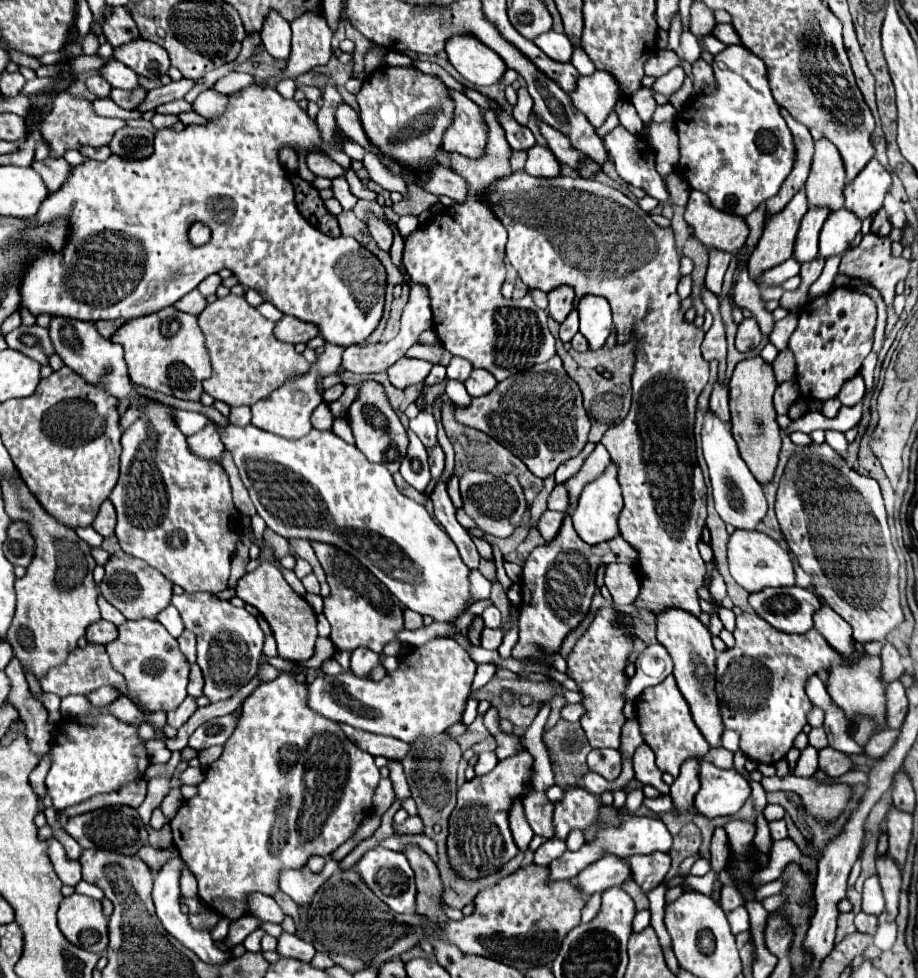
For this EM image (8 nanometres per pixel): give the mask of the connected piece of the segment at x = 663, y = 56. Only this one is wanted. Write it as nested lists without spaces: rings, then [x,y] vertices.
[[[659,50],[659,52],[655,52],[655,54],[645,62],[645,74],[647,74],[647,76],[653,76],[653,78],[659,78],[659,76],[667,74],[671,68],[681,66],[681,64],[683,64],[683,60],[677,56],[677,52]]]

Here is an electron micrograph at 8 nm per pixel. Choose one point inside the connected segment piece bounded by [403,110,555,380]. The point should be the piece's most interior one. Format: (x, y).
(449, 254)

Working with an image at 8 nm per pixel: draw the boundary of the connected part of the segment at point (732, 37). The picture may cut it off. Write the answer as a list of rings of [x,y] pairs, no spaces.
[[[717,24],[715,26],[715,32],[713,32],[715,38],[719,38],[723,44],[731,46],[731,44],[741,44],[741,38],[737,36],[735,28],[731,24]]]

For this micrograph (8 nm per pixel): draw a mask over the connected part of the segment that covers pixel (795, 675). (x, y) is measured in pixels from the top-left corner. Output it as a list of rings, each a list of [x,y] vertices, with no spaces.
[[[743,612],[737,618],[735,626],[735,646],[717,656],[717,696],[721,706],[721,716],[725,728],[733,728],[741,734],[741,750],[749,760],[775,764],[787,756],[793,746],[795,736],[807,724],[807,712],[813,708],[805,694],[805,682],[809,676],[817,674],[819,670],[829,670],[831,664],[841,664],[841,656],[831,650],[831,646],[823,640],[823,636],[813,628],[805,634],[785,634],[773,630],[771,624],[763,622],[757,614]]]

